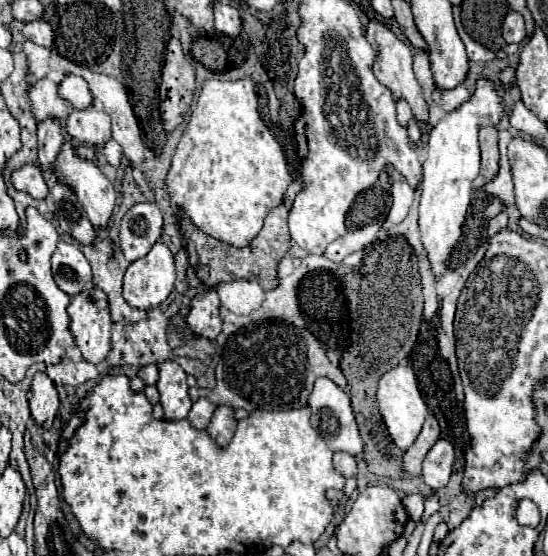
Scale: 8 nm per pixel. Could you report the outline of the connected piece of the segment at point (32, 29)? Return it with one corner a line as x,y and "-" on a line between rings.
38,19
38,21
30,21
24,25
22,29
24,37
36,45
42,45
42,47
52,47
54,43
54,33
52,33
52,27
50,23

